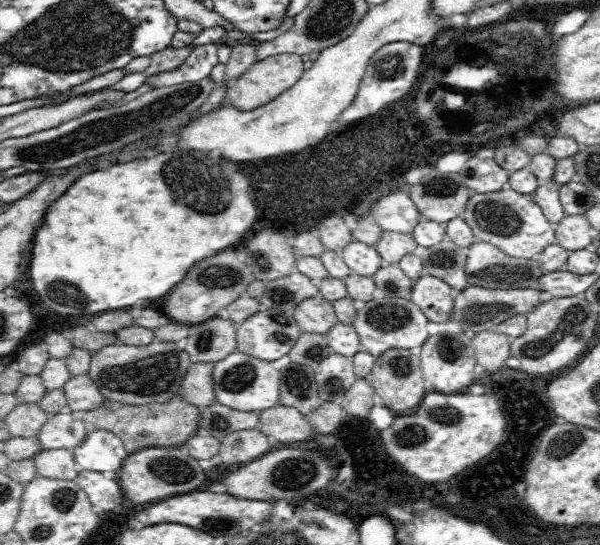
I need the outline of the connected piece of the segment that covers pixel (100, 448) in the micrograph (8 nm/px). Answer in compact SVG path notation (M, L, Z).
M89 427L83 441L72 448L79 471L95 471L116 475L129 452L124 441L112 431Z

